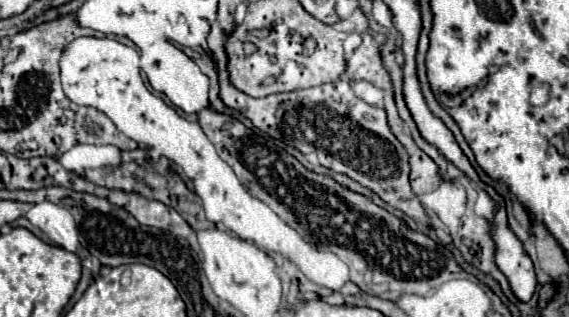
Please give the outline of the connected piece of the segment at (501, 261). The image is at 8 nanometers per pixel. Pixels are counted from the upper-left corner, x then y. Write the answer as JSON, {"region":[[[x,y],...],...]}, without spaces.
{"region":[[[499,227],[499,235],[493,235],[493,241],[497,243],[497,267],[507,275],[515,295],[521,301],[529,301],[535,293],[535,269],[523,243],[509,227]]]}

